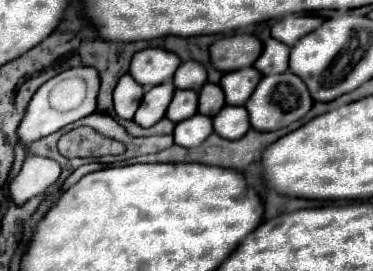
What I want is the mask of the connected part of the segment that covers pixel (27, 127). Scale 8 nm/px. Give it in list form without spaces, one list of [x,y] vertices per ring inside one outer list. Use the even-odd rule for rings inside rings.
[[[88,66],[70,68],[70,70],[62,72],[62,74],[58,74],[56,78],[48,80],[46,84],[42,84],[42,86],[38,88],[38,92],[32,96],[32,100],[30,100],[30,104],[28,104],[28,108],[26,108],[26,114],[24,114],[24,118],[22,118],[20,126],[18,126],[18,132],[16,132],[16,134],[18,134],[18,142],[20,142],[20,144],[24,144],[24,146],[28,146],[28,144],[36,142],[38,138],[42,138],[42,136],[48,136],[48,134],[52,134],[52,132],[60,130],[62,126],[66,126],[66,124],[70,124],[70,122],[76,122],[76,120],[80,120],[80,118],[84,118],[84,116],[92,114],[92,112],[96,110],[98,86],[100,86],[98,72],[96,72],[94,68],[88,68]],[[70,76],[80,76],[80,78],[84,78],[84,82],[88,84],[88,94],[86,94],[86,100],[84,100],[84,102],[82,102],[78,108],[74,108],[74,110],[70,110],[70,112],[62,114],[62,112],[56,112],[56,110],[52,110],[52,108],[50,108],[50,104],[48,104],[48,92],[52,90],[52,86],[54,86],[56,82],[60,82],[60,80],[64,80],[64,78],[70,78]]]

